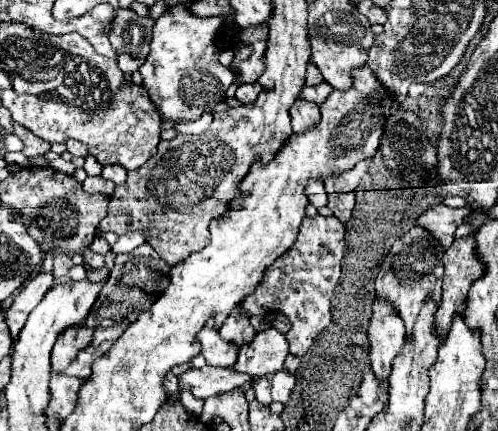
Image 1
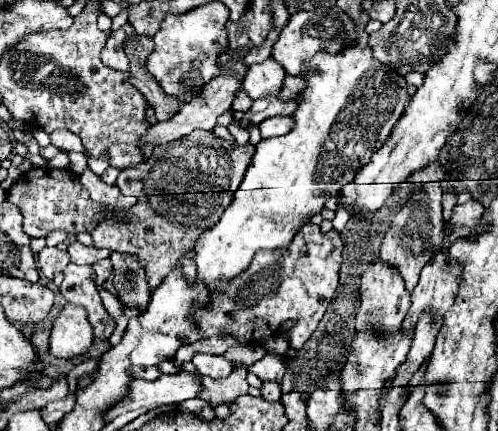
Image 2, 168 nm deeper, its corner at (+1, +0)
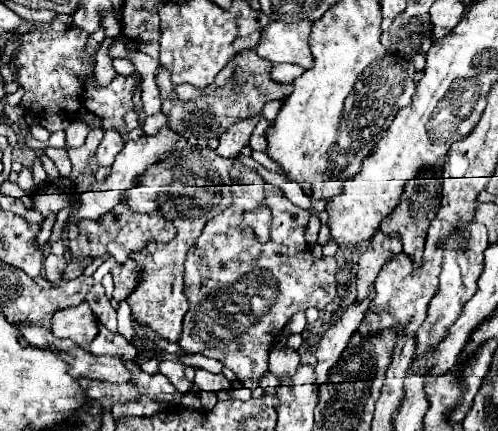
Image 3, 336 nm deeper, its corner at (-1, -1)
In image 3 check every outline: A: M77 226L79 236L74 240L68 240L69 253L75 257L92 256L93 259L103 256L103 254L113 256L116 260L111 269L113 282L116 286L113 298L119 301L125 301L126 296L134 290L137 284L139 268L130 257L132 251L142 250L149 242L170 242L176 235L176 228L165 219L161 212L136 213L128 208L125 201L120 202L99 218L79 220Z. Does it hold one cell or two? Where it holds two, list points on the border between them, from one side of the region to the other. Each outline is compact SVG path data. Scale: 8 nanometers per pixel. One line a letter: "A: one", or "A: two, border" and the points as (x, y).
A: one

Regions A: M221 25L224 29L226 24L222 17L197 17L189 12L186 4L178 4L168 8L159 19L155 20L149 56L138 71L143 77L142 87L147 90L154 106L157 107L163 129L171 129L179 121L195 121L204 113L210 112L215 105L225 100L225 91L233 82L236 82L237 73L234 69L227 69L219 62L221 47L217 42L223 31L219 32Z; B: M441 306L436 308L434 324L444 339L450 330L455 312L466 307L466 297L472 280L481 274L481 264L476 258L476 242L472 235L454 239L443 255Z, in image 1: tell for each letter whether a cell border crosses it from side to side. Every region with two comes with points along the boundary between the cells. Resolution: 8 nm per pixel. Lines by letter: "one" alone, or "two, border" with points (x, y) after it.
A: one
B: one

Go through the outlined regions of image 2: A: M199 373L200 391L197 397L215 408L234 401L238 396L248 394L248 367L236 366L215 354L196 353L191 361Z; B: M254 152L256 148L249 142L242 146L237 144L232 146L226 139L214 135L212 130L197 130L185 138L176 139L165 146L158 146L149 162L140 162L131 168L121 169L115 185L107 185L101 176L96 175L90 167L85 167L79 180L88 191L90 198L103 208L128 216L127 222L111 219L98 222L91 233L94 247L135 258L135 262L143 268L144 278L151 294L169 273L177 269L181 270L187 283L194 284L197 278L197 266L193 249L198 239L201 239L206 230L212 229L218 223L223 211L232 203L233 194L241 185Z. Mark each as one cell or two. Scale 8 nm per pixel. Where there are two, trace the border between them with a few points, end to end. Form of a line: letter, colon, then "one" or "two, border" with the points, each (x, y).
A: two, border (233, 368), (222, 378), (212, 378), (206, 375), (199, 376)
B: two, border (116, 184), (124, 195), (132, 195), (137, 200), (127, 209), (118, 209), (116, 211)

